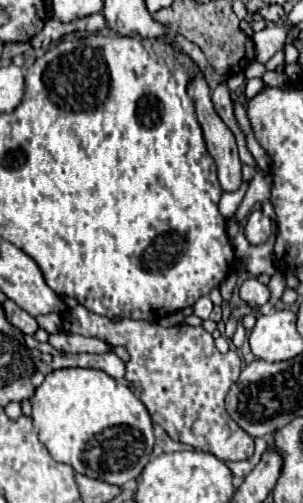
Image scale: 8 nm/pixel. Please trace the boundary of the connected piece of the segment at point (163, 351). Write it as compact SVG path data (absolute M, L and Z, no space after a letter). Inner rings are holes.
M77 305L63 313L63 331L65 333L79 333L85 337L99 337L107 343L119 343L127 347L131 359L127 363L127 381L133 391L139 393L139 399L145 403L153 423L161 425L171 439L187 443L199 451L213 453L221 461L241 461L249 459L253 455L253 439L229 417L225 411L225 395L229 387L239 379L241 371L241 359L237 351L229 349L227 353L219 353L215 349L211 333L207 333L203 327L191 327L191 325L175 325L175 327L161 327L157 323L149 321L133 321L133 319L121 319L119 323L113 323L111 319L97 315L83 305Z

